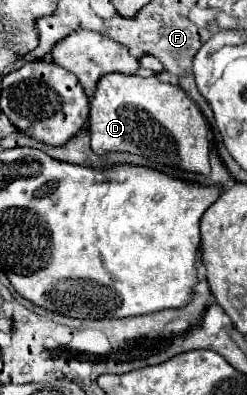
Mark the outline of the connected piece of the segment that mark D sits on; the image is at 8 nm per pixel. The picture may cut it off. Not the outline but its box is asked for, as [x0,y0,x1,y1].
[89,75,211,173]

